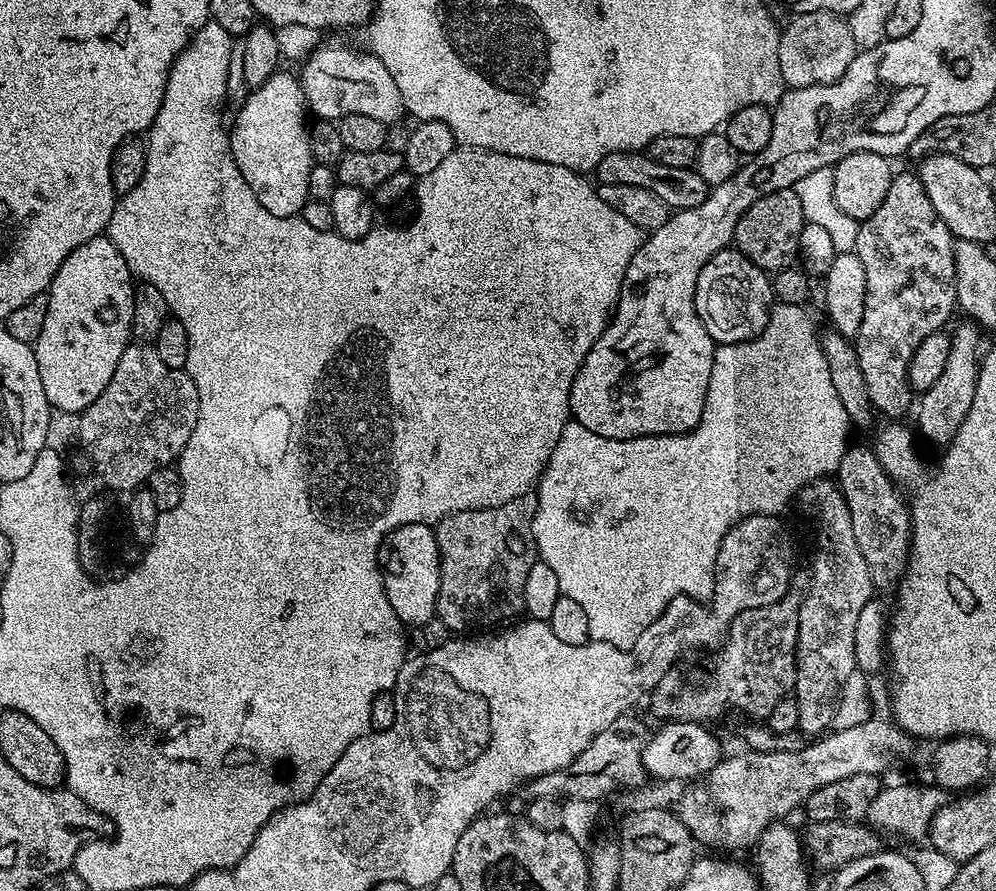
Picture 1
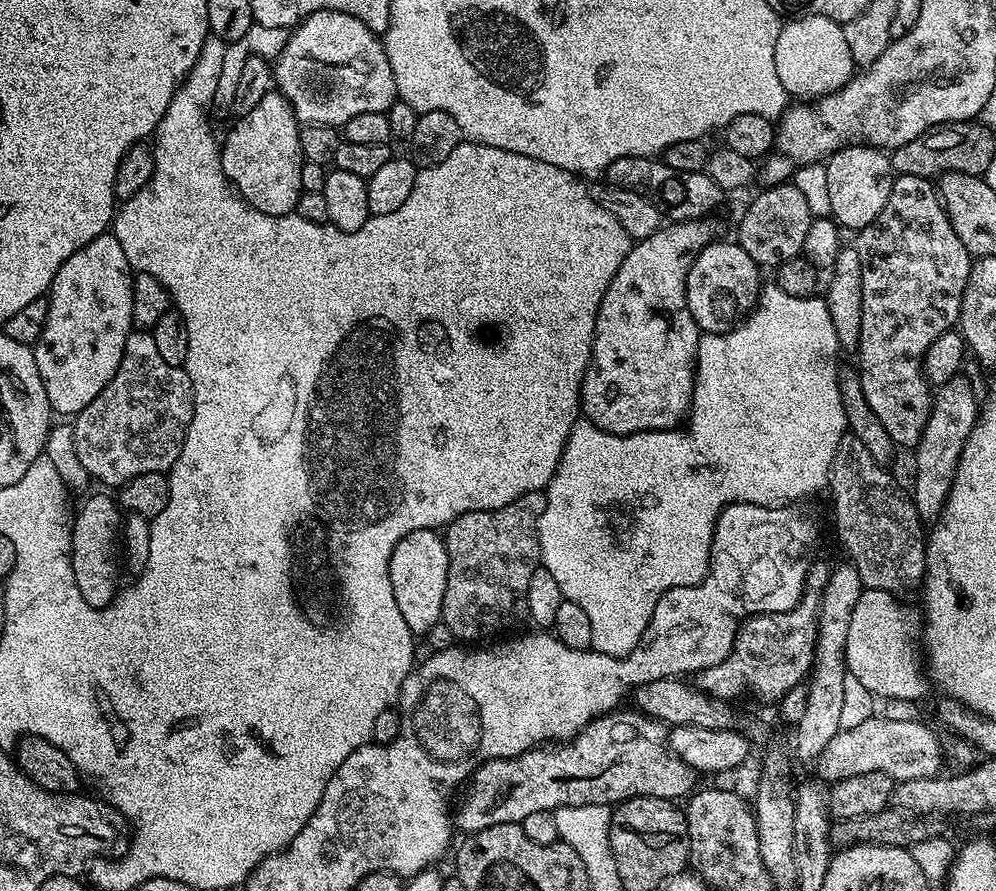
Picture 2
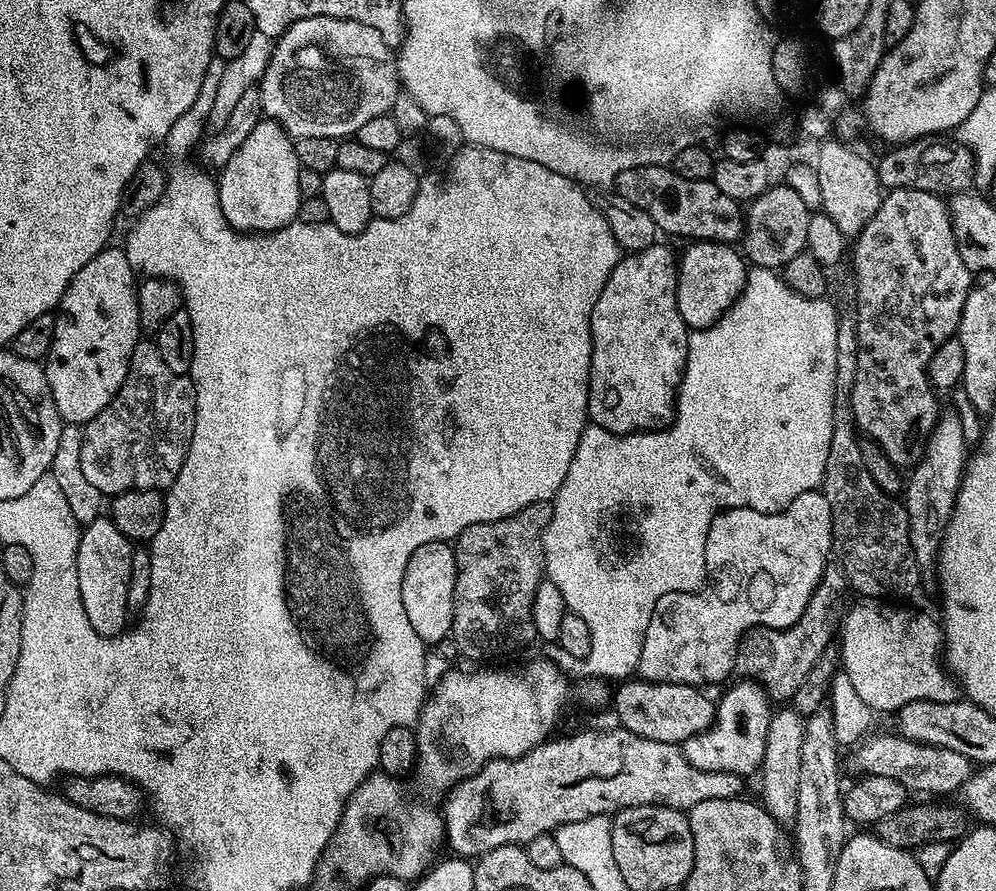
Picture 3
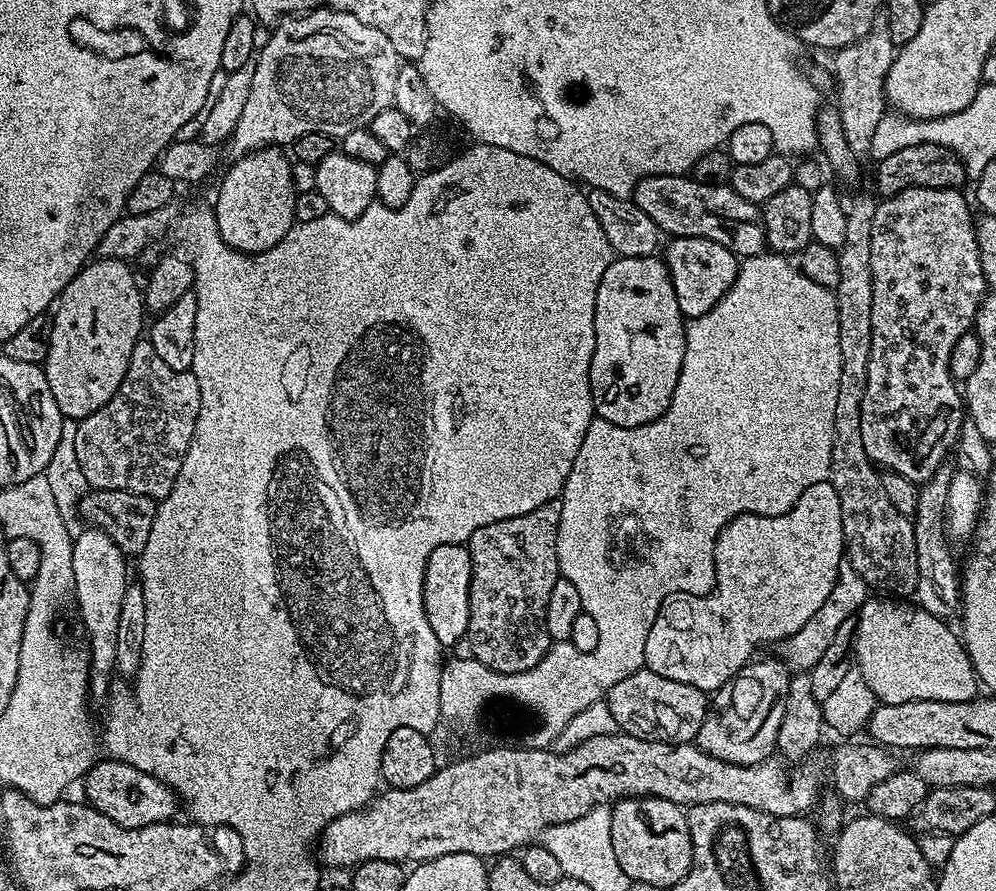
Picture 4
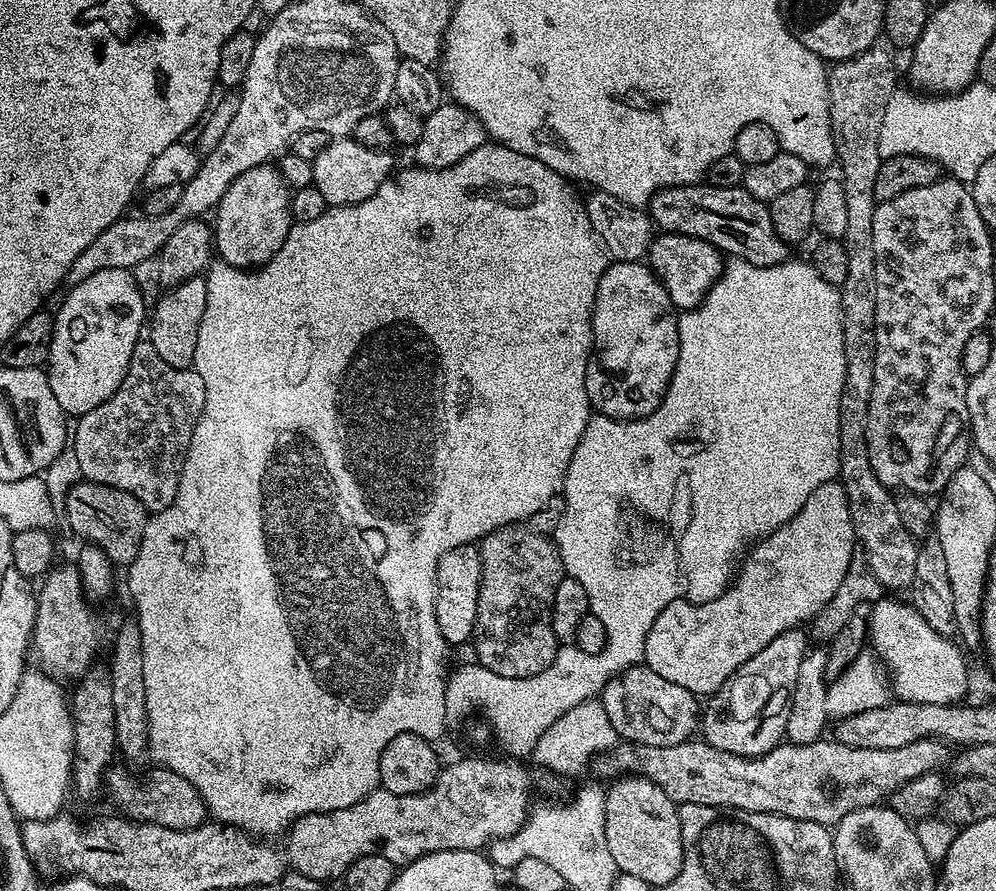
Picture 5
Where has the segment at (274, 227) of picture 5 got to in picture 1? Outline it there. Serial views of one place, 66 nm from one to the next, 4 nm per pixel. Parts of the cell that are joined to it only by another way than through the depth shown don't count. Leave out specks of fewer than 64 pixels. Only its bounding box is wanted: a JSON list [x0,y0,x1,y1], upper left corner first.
[230,70,314,216]

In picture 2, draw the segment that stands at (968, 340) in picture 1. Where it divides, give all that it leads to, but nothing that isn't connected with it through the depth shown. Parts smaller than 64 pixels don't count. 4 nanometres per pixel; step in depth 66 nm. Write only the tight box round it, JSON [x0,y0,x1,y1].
[910,375,978,522]

